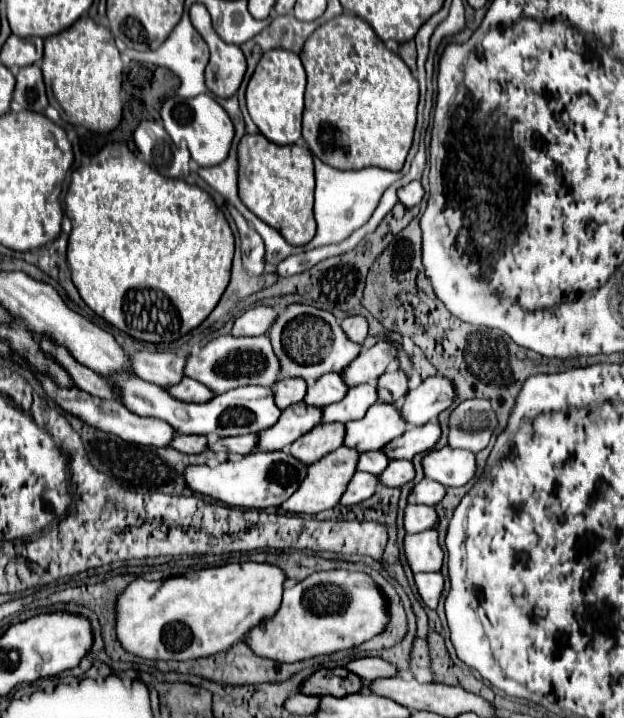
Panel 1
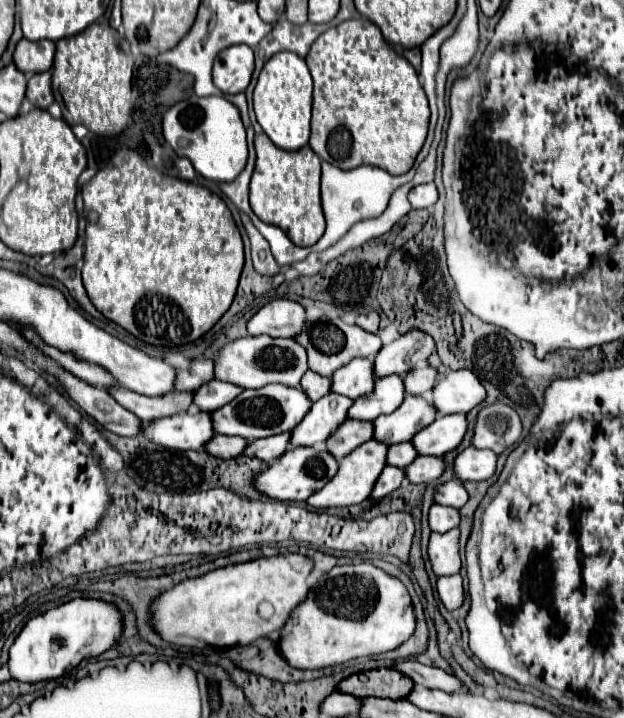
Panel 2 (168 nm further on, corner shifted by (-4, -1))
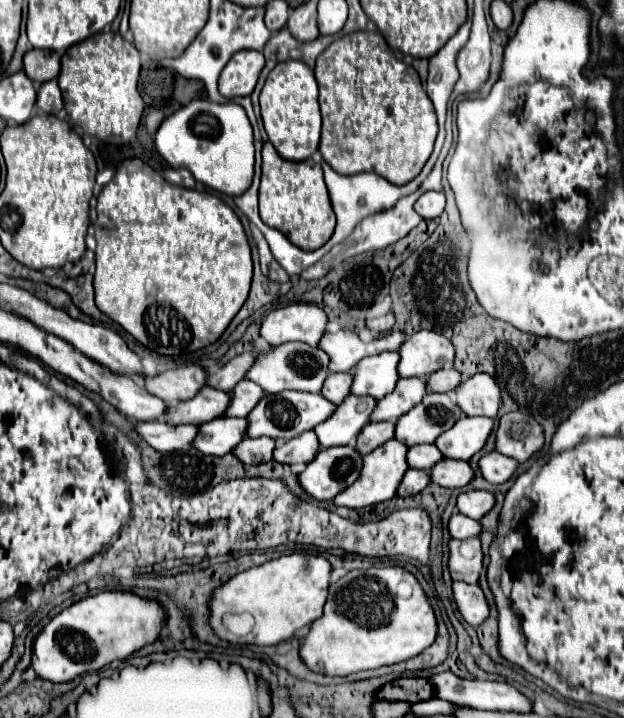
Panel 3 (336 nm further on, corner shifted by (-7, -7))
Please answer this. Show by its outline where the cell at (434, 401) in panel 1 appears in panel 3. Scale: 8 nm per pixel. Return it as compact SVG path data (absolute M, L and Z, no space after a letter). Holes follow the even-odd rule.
M476 374L460 382L454 390L454 402L466 416L494 418L500 408L500 388L488 374Z

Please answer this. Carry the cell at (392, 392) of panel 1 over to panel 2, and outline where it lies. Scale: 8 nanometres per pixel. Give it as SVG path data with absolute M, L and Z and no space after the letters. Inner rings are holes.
M431 366L413 368L405 374L405 388L409 394L429 394L437 382L437 370Z

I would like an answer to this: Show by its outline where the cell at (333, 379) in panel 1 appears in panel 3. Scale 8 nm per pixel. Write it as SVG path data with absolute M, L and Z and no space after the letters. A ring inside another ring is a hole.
M382 352L378 356L370 356L360 360L360 364L352 372L352 388L354 396L372 396L374 400L382 400L390 394L398 382L398 352Z

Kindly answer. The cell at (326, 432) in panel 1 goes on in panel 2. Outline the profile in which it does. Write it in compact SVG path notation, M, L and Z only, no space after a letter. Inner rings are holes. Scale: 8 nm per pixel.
M345 420L341 428L337 428L337 434L327 440L327 450L335 458L345 458L349 452L353 452L357 446L373 438L373 422L361 422L361 420Z

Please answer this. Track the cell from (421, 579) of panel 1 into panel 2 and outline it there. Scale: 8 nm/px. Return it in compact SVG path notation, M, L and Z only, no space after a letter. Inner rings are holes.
M461 574L441 576L437 580L437 592L439 592L439 598L443 600L443 604L447 606L447 610L451 610L451 612L459 610L463 606L463 600L465 600Z

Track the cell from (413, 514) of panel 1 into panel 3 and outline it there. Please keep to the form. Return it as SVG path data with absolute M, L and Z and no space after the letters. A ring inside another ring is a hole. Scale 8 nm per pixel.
M452 514L448 520L448 532L452 538L456 540L464 540L470 536L478 536L480 534L480 524L478 520L472 520L464 514Z

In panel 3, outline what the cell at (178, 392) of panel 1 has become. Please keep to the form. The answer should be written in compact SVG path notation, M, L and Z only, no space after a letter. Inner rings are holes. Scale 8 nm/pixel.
M240 380L240 384L232 388L232 404L228 406L228 412L224 412L224 416L236 416L236 418L246 416L262 396L264 392L258 384L252 384L250 380Z

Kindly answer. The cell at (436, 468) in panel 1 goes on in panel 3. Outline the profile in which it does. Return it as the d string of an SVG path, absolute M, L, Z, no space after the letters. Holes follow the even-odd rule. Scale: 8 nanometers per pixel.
M496 450L484 454L478 460L478 468L480 468L484 480L488 480L490 484L504 484L506 480L510 480L514 470L516 470L516 466L518 466L518 462L514 458L502 456Z

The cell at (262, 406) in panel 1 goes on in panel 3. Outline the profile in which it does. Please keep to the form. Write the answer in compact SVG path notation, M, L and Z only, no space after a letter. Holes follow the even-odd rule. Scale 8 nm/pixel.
M282 392L278 396L270 396L266 394L260 404L256 404L256 408L252 408L252 412L246 416L248 420L248 434L246 438L260 438L260 436L268 436L272 440L290 440L300 436L306 430L312 430L316 424L324 422L332 412L334 412L334 404L330 404L328 400L324 400L322 394L308 394L308 392Z

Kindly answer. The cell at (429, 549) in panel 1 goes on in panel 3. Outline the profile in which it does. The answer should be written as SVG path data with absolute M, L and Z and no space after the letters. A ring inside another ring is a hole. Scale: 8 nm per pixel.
M478 538L450 540L448 548L450 548L448 570L452 580L464 580L468 584L476 584L480 568L482 568L480 540Z

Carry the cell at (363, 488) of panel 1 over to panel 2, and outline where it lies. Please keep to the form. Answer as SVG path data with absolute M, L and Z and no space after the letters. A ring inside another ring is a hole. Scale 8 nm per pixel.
M387 466L381 474L381 478L377 480L377 486L373 488L371 498L383 498L387 494L391 494L393 490L397 490L401 486L401 482L405 480L405 470L403 468L395 468L395 466Z

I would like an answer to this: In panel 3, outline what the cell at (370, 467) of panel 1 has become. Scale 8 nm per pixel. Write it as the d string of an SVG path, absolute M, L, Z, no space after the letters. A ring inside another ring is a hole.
M422 444L408 448L408 468L430 470L442 458L440 450L434 444Z

